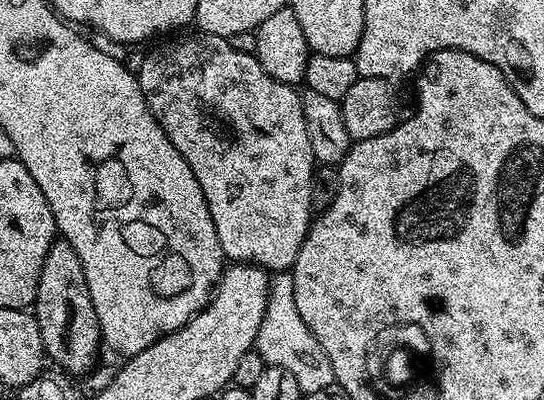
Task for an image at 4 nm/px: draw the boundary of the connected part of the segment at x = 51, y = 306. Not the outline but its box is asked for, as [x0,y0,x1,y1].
[34,238,102,374]

